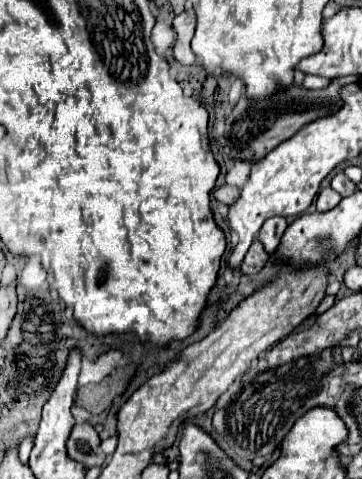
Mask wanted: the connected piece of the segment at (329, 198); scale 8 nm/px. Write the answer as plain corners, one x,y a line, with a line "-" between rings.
326,186
326,188
322,188
320,192
318,192
318,200
316,200
316,210
330,210
330,208
334,208
338,202
342,200
342,196
338,194
338,192
334,192
330,186

